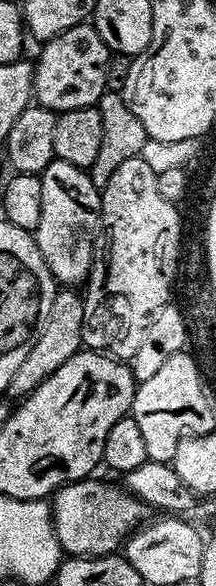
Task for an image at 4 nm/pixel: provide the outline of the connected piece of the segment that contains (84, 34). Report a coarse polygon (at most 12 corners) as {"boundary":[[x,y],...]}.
{"boundary":[[84,22],[46,41],[34,103],[94,108],[113,52]]}

